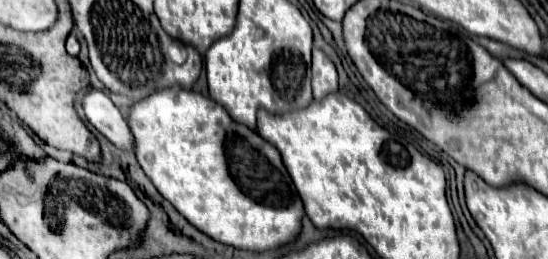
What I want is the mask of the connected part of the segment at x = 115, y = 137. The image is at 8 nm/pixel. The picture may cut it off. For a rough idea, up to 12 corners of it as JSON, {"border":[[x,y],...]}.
{"border":[[101,89],[83,97],[89,123],[113,145],[133,151],[121,111]]}

